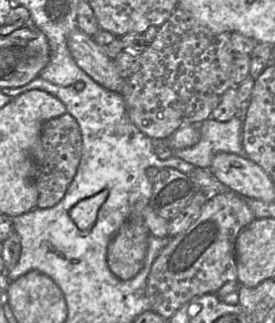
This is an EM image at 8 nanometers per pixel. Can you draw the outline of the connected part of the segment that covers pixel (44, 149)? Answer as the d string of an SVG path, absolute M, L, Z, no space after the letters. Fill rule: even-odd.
M69 113L44 122L41 136L31 148L31 160L35 164L35 186L38 191L37 207L55 206L64 197L76 175L82 156L82 134L76 119Z

